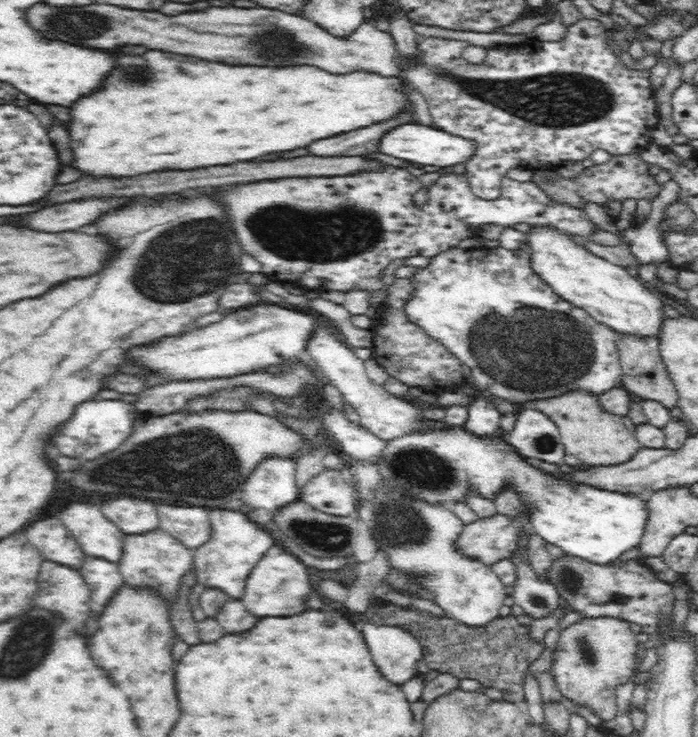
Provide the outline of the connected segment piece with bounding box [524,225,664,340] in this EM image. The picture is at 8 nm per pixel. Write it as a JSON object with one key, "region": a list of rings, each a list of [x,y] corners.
{"region":[[[531,225],[525,235],[524,247],[530,250],[530,266],[554,293],[590,314],[594,321],[608,324],[615,333],[658,340],[664,322],[662,302],[640,280],[632,278],[626,268],[596,256],[575,237],[552,226]]]}

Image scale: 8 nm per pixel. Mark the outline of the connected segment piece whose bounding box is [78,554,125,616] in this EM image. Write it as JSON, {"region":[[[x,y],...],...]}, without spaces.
{"region":[[[85,554],[78,571],[90,588],[89,605],[92,612],[98,616],[108,602],[108,598],[125,584],[118,564],[105,558],[95,558]]]}

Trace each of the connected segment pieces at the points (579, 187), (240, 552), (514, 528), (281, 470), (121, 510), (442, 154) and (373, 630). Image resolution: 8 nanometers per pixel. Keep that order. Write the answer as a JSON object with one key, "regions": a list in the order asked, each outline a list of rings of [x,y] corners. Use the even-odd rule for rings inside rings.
{"regions":[[[[612,154],[608,162],[584,167],[572,177],[564,178],[554,172],[554,176],[546,176],[543,170],[532,170],[530,181],[538,185],[548,197],[562,205],[570,205],[584,209],[588,203],[605,207],[608,202],[623,202],[628,198],[649,200],[652,202],[662,190],[663,185],[647,169],[647,162],[639,160],[637,154]]],[[[210,510],[210,540],[205,545],[193,549],[193,566],[198,583],[208,589],[218,589],[230,598],[242,598],[246,578],[254,566],[268,552],[274,540],[258,524],[254,524],[246,514],[236,510]]],[[[500,513],[492,515],[490,518],[483,518],[464,524],[462,532],[458,534],[458,538],[454,540],[454,549],[458,553],[462,553],[467,558],[475,559],[483,564],[492,565],[504,558],[510,559],[512,550],[516,550],[518,546],[518,530],[529,531],[528,515],[523,514],[519,517],[506,517]]],[[[264,458],[242,486],[244,502],[252,508],[276,510],[299,498],[299,488],[295,479],[295,468],[300,458]]],[[[122,496],[116,502],[102,502],[100,508],[125,534],[150,533],[159,528],[156,506],[145,498]]],[[[407,122],[390,129],[382,135],[382,142],[380,142],[382,154],[408,160],[415,166],[426,165],[440,168],[465,163],[470,157],[473,157],[476,149],[477,145],[474,145],[474,140],[471,138],[455,136],[455,134],[450,134],[434,126],[422,125],[418,122]]],[[[356,622],[362,626],[366,644],[372,652],[372,658],[384,676],[394,684],[404,686],[408,677],[419,669],[421,644],[408,630],[398,626],[384,626],[384,624],[370,624],[370,622]]]]}

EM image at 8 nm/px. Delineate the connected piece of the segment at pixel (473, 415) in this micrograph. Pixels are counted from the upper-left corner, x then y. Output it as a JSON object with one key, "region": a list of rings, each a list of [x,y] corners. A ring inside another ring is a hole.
{"region":[[[493,397],[490,400],[487,398],[474,398],[472,404],[467,406],[468,420],[463,424],[468,432],[478,434],[480,437],[492,437],[499,433],[501,412],[493,403]]]}

